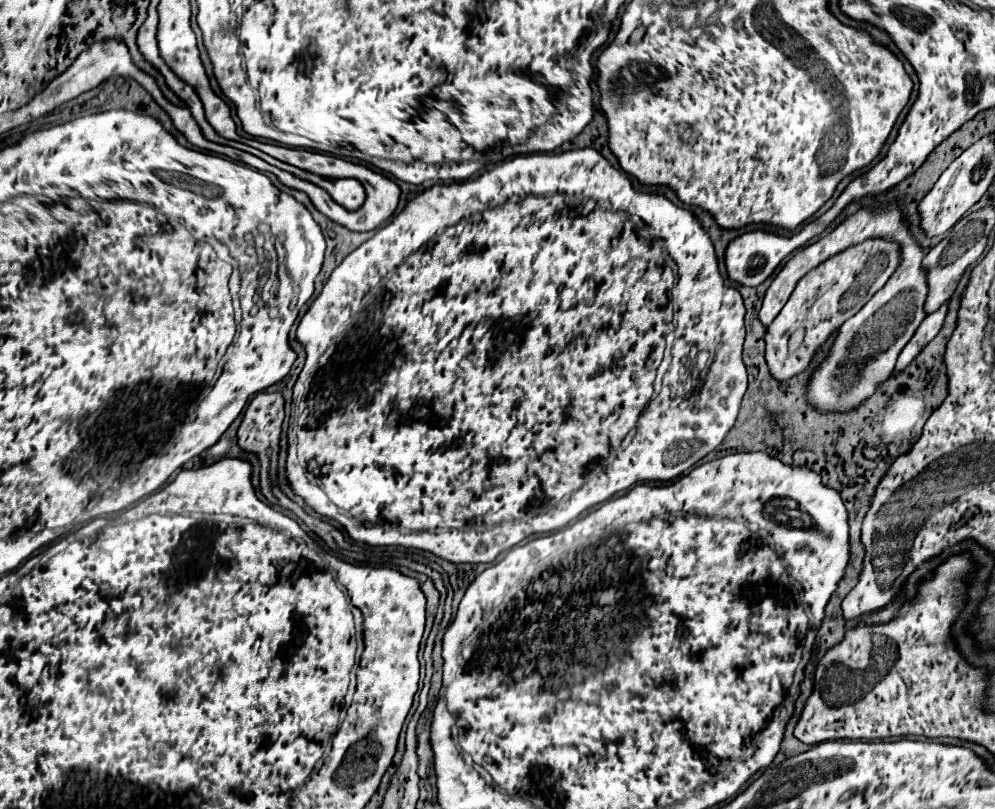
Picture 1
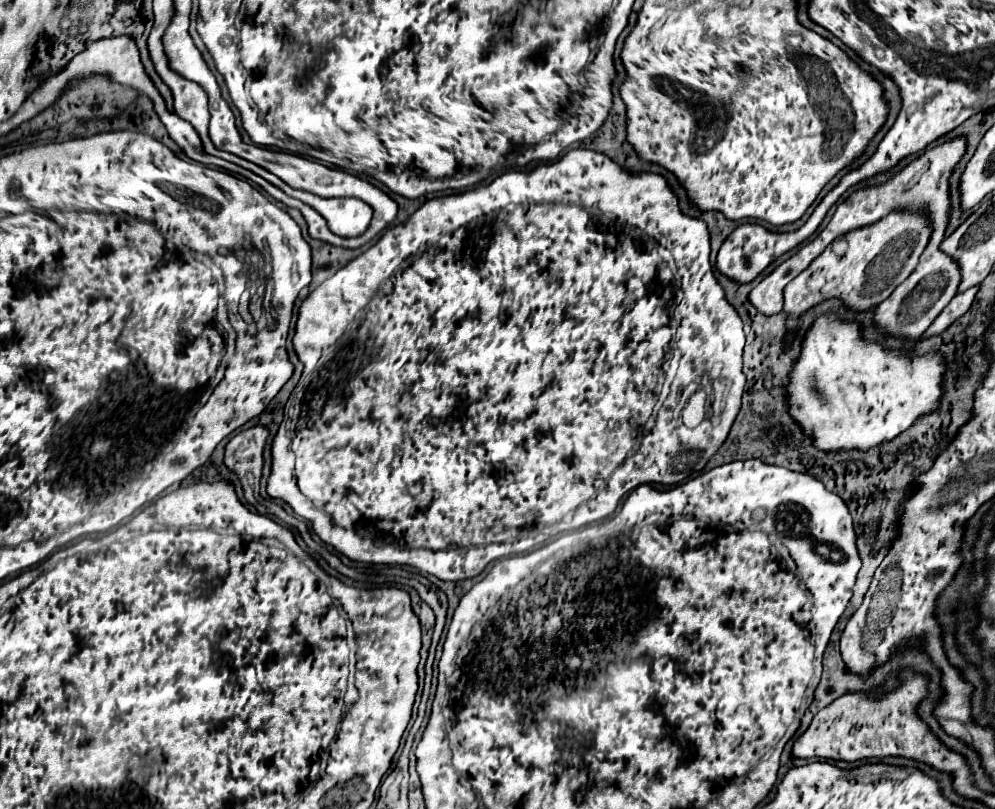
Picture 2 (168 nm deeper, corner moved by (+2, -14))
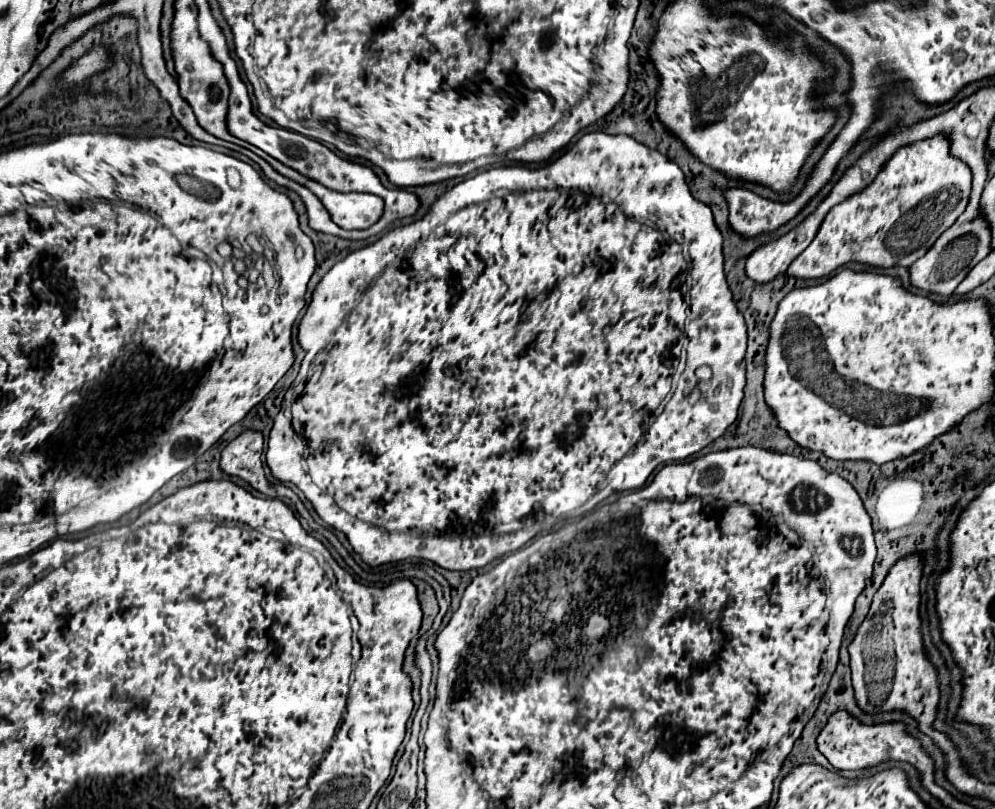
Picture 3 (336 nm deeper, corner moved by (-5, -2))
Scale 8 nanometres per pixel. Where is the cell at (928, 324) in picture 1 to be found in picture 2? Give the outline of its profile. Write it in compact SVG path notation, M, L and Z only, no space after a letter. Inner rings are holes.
M978 286L966 290L964 294L958 294L952 298L952 302L942 310L942 314L930 324L930 328L926 330L926 334L922 334L922 340L928 338L928 336L936 336L936 334L942 334L952 322L956 322L956 318L960 318L972 304L974 300L974 294L978 292Z

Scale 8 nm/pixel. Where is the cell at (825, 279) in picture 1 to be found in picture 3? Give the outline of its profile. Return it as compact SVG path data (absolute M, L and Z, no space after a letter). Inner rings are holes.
M935 134L915 144L907 144L883 164L883 170L867 188L859 190L859 194L851 194L851 198L845 198L839 202L839 206L833 206L825 214L819 226L819 234L815 234L807 250L803 250L803 254L791 262L789 274L793 278L821 278L851 260L869 262L881 268L911 266L965 212L969 194L971 170L963 160L951 154L951 142L945 134Z

